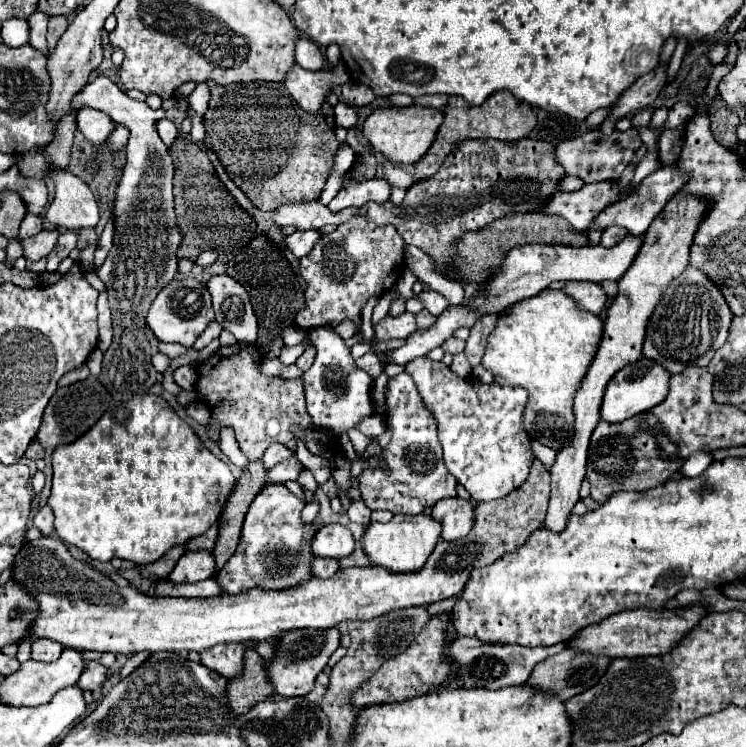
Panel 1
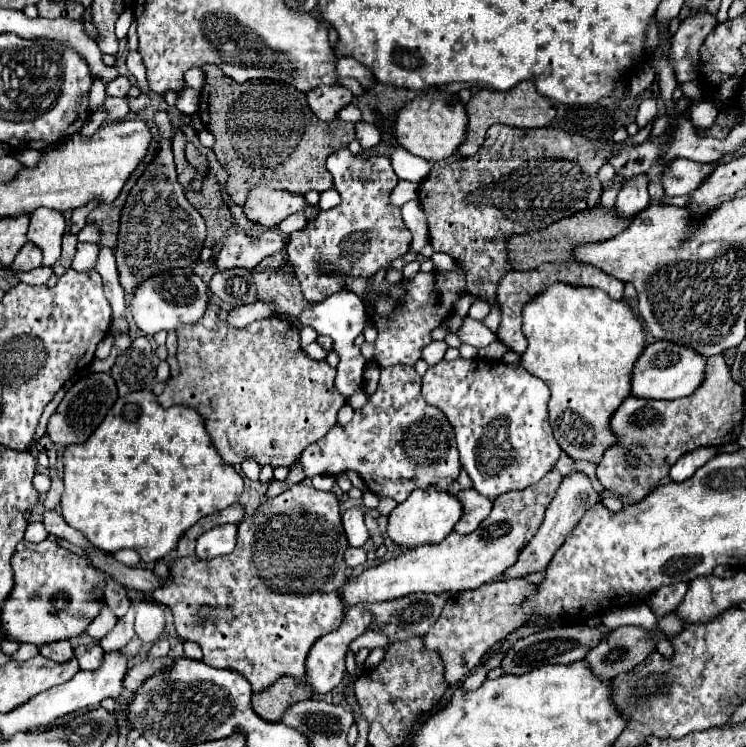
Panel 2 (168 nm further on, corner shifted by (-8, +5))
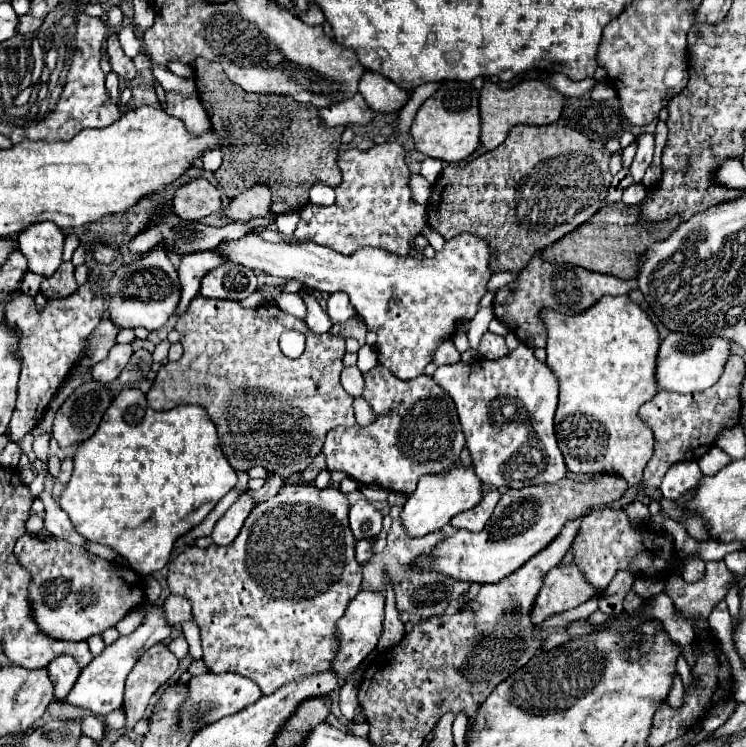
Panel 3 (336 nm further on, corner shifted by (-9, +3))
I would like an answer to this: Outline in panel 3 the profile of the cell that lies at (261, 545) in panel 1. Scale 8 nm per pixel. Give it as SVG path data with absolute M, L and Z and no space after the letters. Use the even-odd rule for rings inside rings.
M297 483L297 485L287 485L283 487L283 491L279 491L279 495L275 495L273 499L259 503L253 507L251 515L245 519L245 525L241 529L241 533L237 535L237 539L227 545L227 547L217 547L211 545L207 549L199 549L199 547L187 547L183 553L179 553L171 563L169 563L169 573L167 573L167 585L169 591L175 595L185 597L191 603L191 615L193 615L193 623L199 627L201 633L201 647L203 647L203 661L209 667L211 673L239 673L245 675L249 679L253 679L263 695L271 695L275 693L279 687L287 685L287 683L295 683L295 679L303 679L307 675L317 675L319 671L329 671L331 667L331 659L335 655L337 643L335 643L335 621L339 617L343 617L349 601L361 591L361 565L355 561L355 537L349 529L349 521L347 521L347 511L349 511L349 503L347 497L333 487L327 489L317 489L315 485L309 483Z

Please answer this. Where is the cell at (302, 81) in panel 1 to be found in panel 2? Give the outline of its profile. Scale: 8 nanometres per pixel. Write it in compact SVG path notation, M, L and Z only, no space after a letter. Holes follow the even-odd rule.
M322 85L322 89L314 89L308 93L310 109L320 121L326 121L326 123L334 121L338 113L350 103L354 103L352 91L338 85L332 85L332 87Z

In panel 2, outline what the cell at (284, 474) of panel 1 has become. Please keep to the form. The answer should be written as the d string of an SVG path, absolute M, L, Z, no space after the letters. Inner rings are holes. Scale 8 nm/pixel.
M394 365L382 369L378 389L368 395L368 401L362 409L354 411L352 421L346 425L334 425L326 437L316 441L314 445L310 445L310 449L306 449L306 453L302 453L300 463L304 465L306 475L340 475L344 471L356 471L366 483L368 491L376 493L378 497L392 497L398 503L402 503L414 489L426 489L430 485L450 491L460 473L454 429L440 409L424 401L420 387L422 377L410 365Z

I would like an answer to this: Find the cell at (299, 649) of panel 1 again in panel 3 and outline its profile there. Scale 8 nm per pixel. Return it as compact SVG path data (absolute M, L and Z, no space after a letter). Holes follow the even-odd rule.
M363 591L351 599L345 615L339 619L339 623L335 623L337 653L335 659L331 661L331 671L339 675L339 681L347 679L347 675L351 675L365 661L365 657L375 649L383 631L383 607L385 607L383 593Z

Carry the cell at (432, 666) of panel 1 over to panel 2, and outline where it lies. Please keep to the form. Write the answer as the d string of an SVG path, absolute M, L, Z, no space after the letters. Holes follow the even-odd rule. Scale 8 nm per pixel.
M514 579L514 581L492 581L478 589L468 589L454 593L450 601L446 601L442 615L432 625L432 629L424 635L426 647L440 651L446 671L446 683L458 685L466 675L474 671L474 667L480 663L480 657L484 651L494 645L496 641L508 637L512 631L516 631L520 625L528 621L528 615L522 611L522 601L534 597L538 593L536 585L526 579Z

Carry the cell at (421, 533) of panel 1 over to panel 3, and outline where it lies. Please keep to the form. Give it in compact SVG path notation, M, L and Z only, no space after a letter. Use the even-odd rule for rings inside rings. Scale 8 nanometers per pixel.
M453 467L447 473L441 475L425 475L419 479L417 489L407 497L403 511L401 511L401 523L409 537L423 537L435 531L441 531L449 525L449 521L475 507L481 499L481 481L475 475L473 467Z

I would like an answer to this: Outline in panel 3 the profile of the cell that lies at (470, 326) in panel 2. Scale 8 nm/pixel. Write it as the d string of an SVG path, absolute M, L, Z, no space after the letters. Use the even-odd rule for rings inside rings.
M487 331L481 337L481 345L479 345L477 351L485 359L499 359L499 357L507 355L507 345L505 345L505 339L501 335L495 335L495 333Z

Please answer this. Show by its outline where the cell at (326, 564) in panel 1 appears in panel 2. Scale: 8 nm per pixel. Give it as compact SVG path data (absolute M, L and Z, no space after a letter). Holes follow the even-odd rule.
M348 547L346 549L346 565L348 567L356 567L356 565L362 565L366 561L368 553L364 547Z

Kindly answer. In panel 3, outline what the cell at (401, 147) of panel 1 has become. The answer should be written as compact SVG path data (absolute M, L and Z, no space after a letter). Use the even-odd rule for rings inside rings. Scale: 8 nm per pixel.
M447 81L435 95L431 95L417 111L417 117L411 127L411 137L415 149L427 157L435 157L447 163L463 161L479 147L479 95L471 83Z

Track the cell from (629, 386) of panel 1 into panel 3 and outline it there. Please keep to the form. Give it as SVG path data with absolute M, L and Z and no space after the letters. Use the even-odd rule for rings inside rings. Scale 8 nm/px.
M671 333L667 339L661 341L661 347L659 347L657 367L655 367L657 387L679 393L679 395L705 391L711 385L715 385L717 379L721 377L727 357L729 357L729 341L725 339Z

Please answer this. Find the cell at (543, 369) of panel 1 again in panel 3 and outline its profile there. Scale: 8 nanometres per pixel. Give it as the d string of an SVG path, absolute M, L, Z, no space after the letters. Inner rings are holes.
M605 295L579 315L563 315L551 309L543 309L541 315L547 329L547 367L559 379L559 405L555 413L555 435L559 449L565 457L567 469L577 475L609 473L623 475L631 487L641 483L641 475L649 459L653 457L653 433L637 417L639 407L657 393L655 385L655 359L659 349L659 333L643 309L627 295Z

